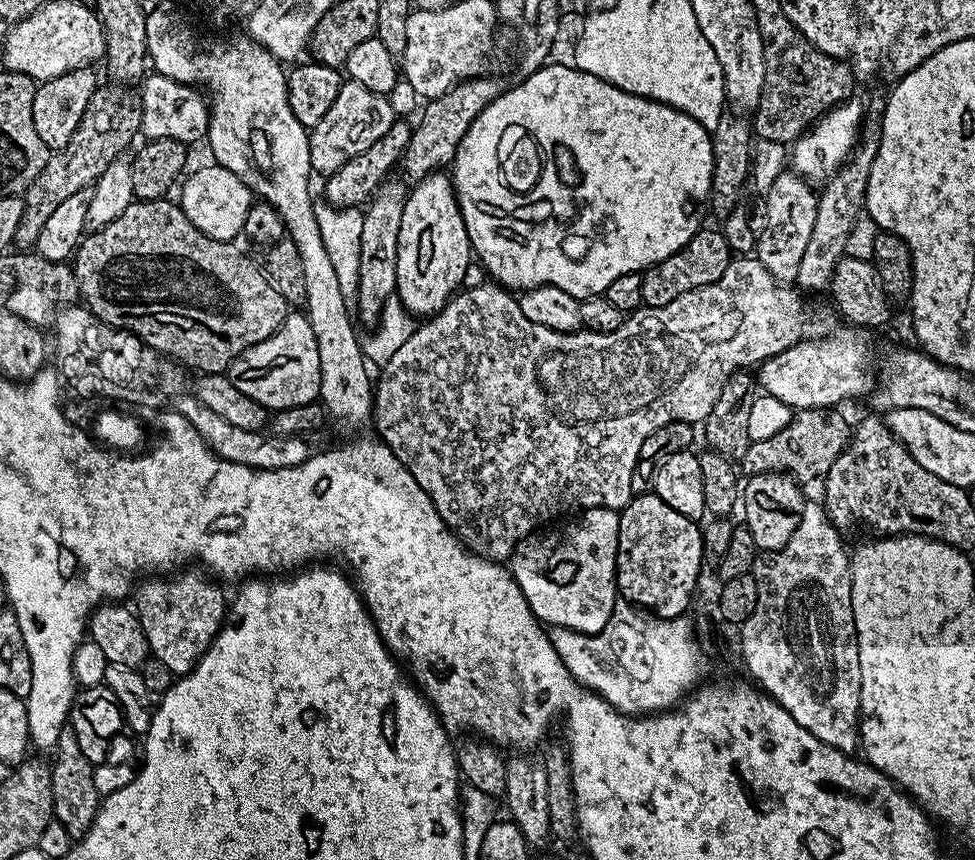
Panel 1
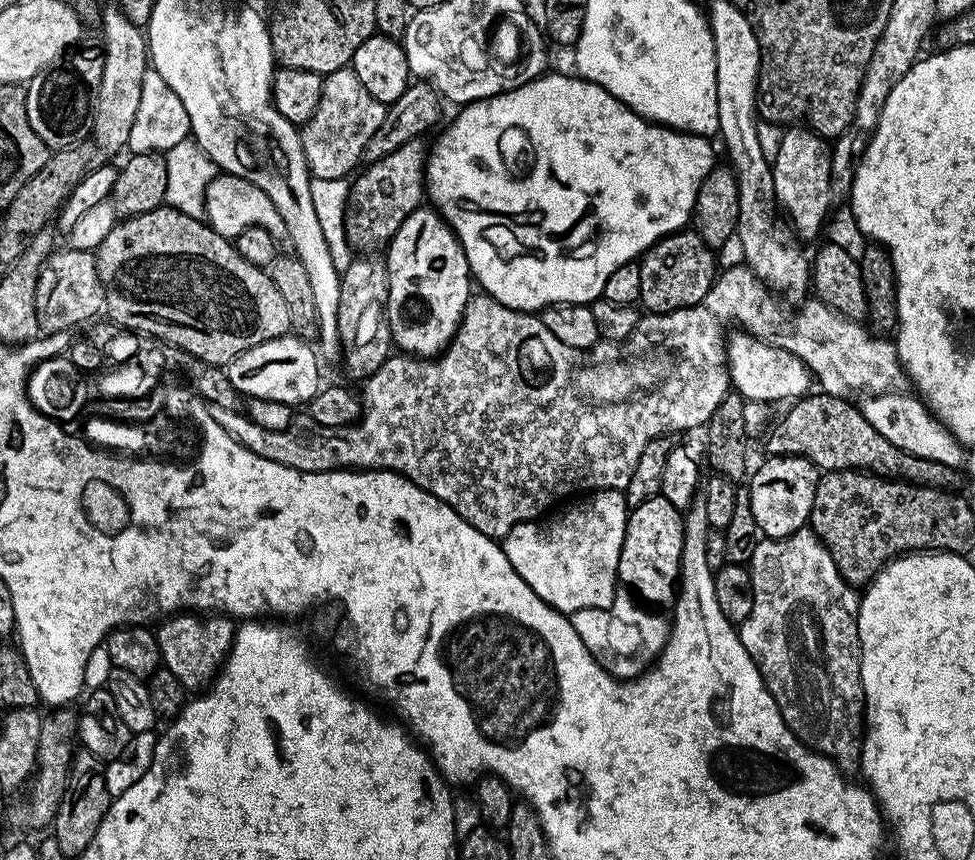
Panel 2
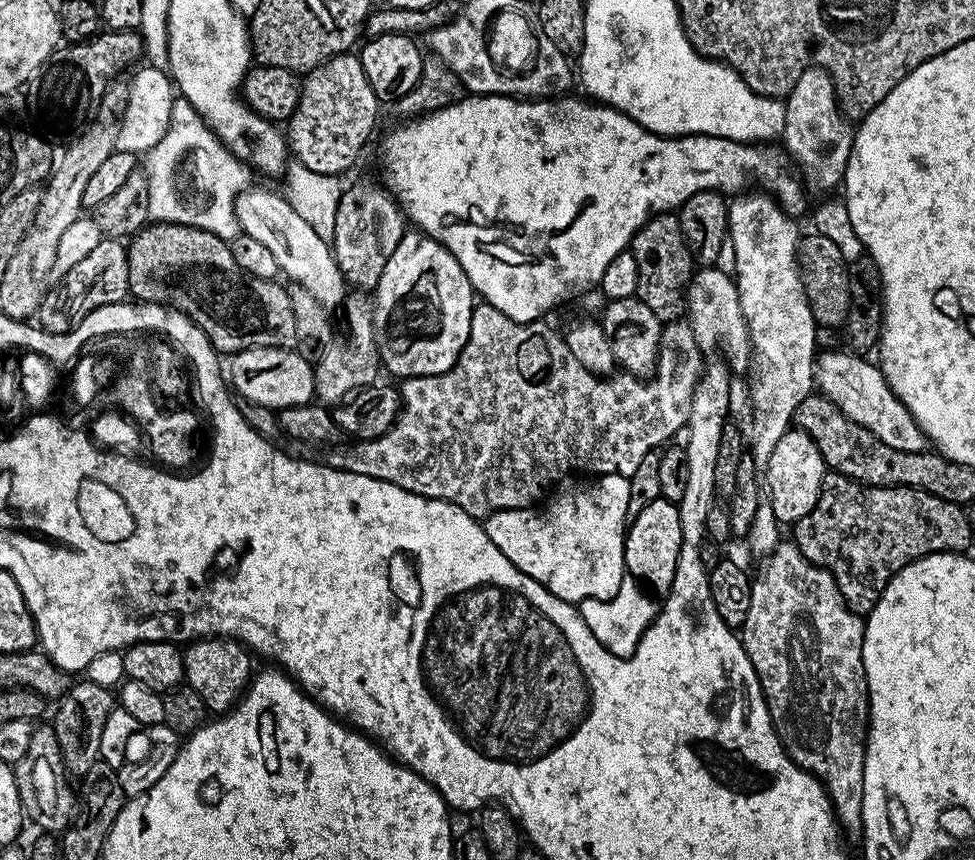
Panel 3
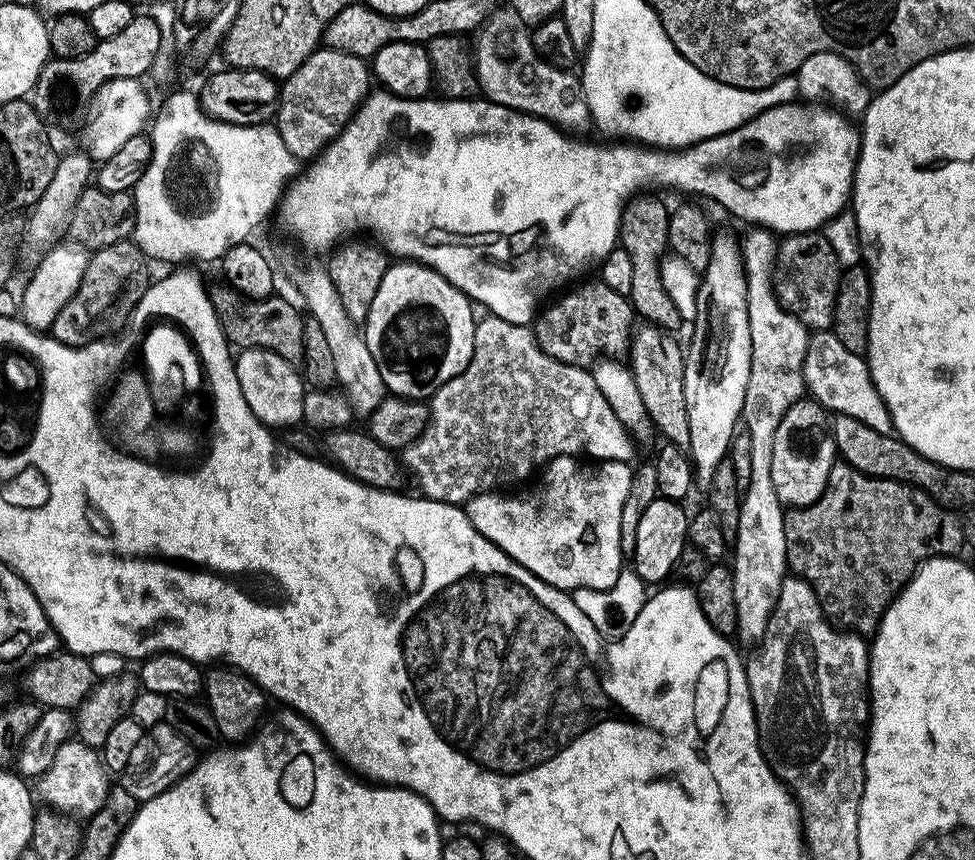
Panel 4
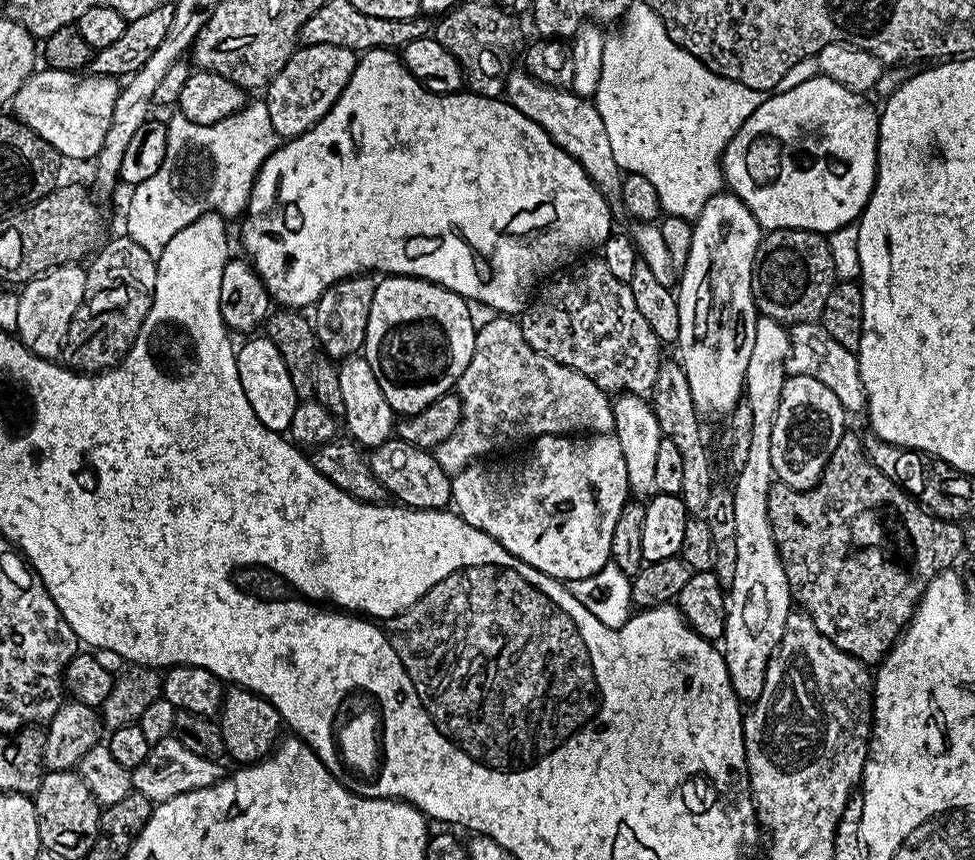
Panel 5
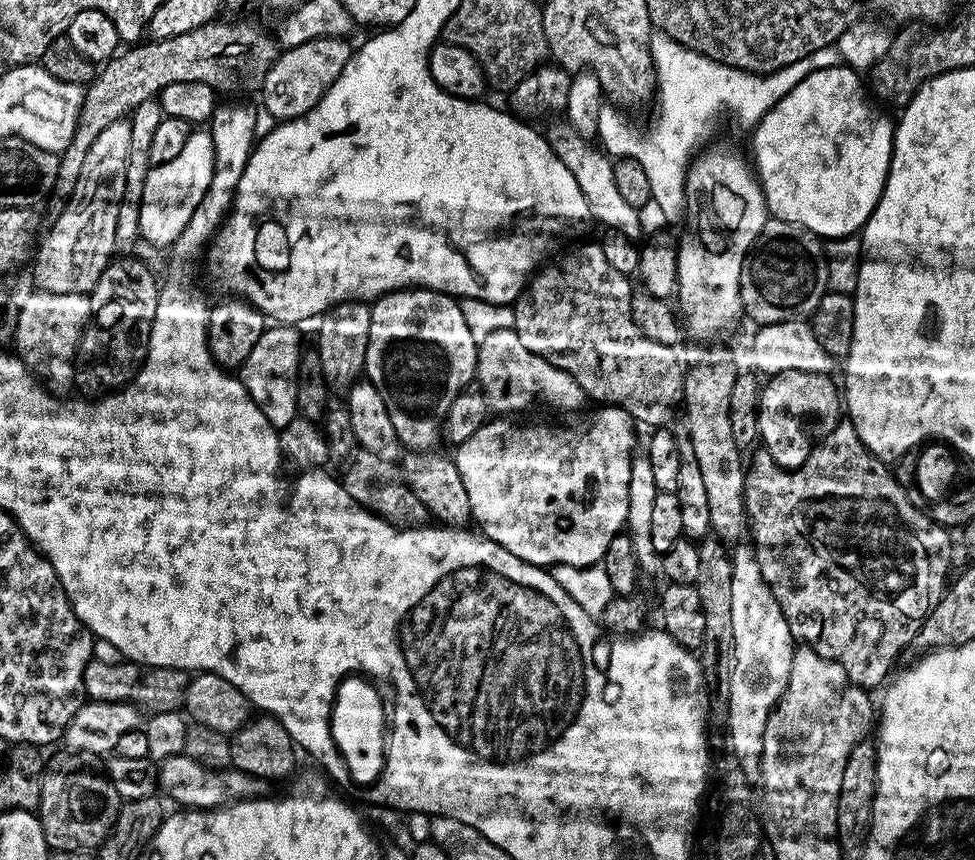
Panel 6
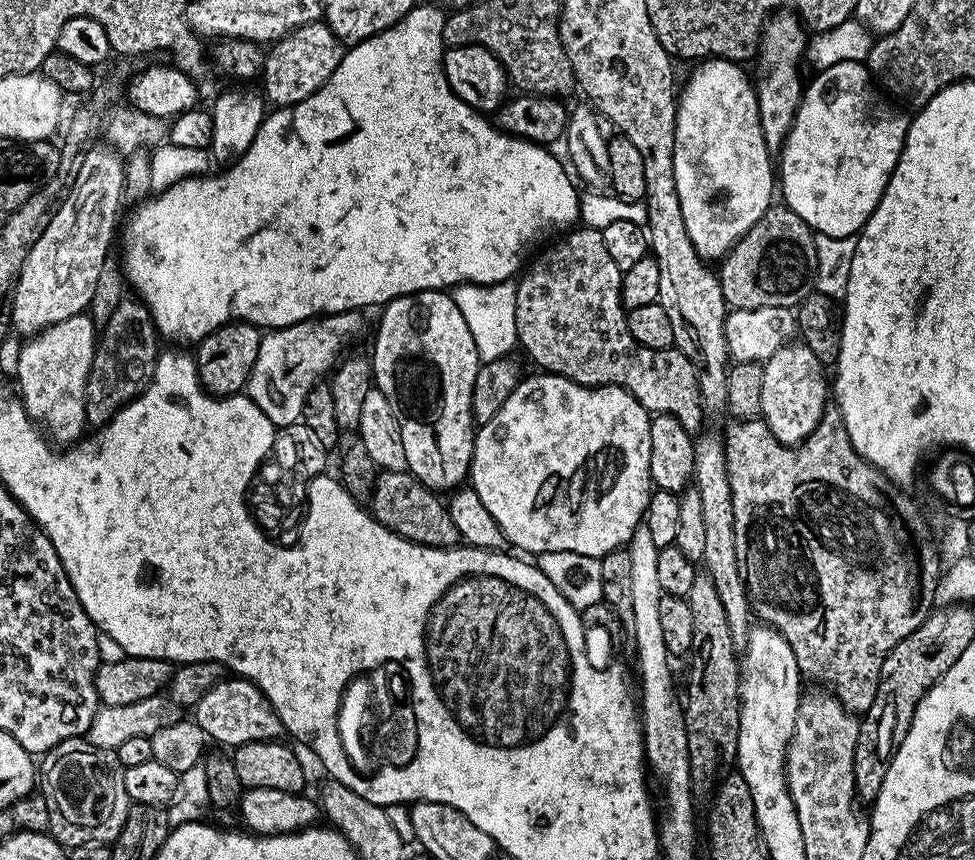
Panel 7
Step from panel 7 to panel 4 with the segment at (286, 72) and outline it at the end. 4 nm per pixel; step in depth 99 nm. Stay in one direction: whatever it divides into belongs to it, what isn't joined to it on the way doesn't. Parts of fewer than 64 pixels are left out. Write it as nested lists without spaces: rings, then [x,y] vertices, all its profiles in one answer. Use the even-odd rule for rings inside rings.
[[[323,46],[312,52],[310,58],[306,58],[306,62],[302,62],[302,66],[294,70],[294,74],[283,77],[280,84],[280,104],[276,107],[274,126],[282,142],[286,142],[286,150],[290,150],[290,154],[300,162],[308,162],[319,156],[324,147],[334,137],[339,136],[340,131],[347,126],[356,109],[368,95],[370,91],[368,80],[370,81],[369,65],[354,54],[346,54],[337,48]]]

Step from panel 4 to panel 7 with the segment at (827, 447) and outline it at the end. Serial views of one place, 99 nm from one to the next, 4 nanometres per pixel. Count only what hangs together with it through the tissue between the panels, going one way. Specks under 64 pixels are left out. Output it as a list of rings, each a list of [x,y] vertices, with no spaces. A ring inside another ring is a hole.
[[[789,342],[766,360],[762,376],[761,417],[768,429],[783,444],[798,445],[821,420],[830,396],[825,365],[802,342]]]

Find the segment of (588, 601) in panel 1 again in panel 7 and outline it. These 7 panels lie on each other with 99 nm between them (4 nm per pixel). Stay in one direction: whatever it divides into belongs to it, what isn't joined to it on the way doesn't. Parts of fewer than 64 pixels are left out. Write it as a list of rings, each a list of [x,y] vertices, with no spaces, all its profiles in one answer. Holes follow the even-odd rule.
[[[541,371],[536,375],[540,376],[525,375],[510,394],[510,398],[506,398],[506,402],[502,402],[498,414],[494,414],[494,418],[490,418],[490,422],[476,428],[470,486],[478,494],[478,498],[482,498],[486,510],[490,510],[494,522],[498,522],[505,541],[509,545],[513,544],[514,547],[521,548],[521,550],[516,549],[521,553],[573,552],[597,558],[605,556],[606,553],[613,552],[615,548],[625,547],[631,541],[634,530],[643,521],[644,511],[648,508],[652,497],[654,491],[650,474],[652,416],[642,406],[642,402],[638,402],[638,398],[634,398],[634,394],[630,394],[625,388],[610,385],[596,387],[580,385],[565,376],[555,376],[552,372]]]

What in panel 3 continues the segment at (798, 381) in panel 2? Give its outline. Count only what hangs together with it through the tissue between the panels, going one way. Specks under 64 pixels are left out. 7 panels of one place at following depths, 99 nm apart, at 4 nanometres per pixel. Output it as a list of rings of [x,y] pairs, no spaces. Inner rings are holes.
[[[704,266],[693,275],[692,281],[686,289],[686,316],[694,330],[694,338],[698,342],[701,352],[711,353],[711,348],[720,347],[724,351],[723,359],[730,365],[733,373],[740,372],[750,364],[750,339],[748,337],[748,324],[744,321],[740,295],[736,289],[736,281],[720,269],[720,266]]]

